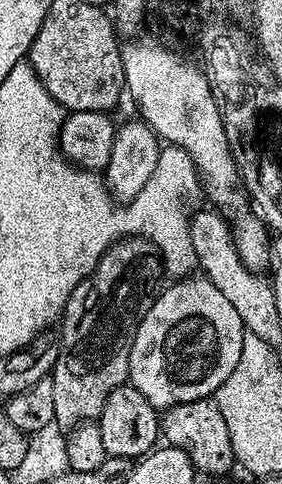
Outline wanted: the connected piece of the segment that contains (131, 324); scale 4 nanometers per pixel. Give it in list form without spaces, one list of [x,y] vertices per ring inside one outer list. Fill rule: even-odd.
[[[122,238],[104,252],[96,268],[72,292],[66,302],[66,309],[60,319],[62,339],[57,339],[58,359],[52,371],[54,383],[52,392],[56,396],[57,429],[69,432],[84,422],[94,422],[102,415],[104,400],[116,388],[127,385],[130,377],[130,357],[132,344],[118,344],[120,338],[130,338],[122,342],[134,342],[136,332],[146,314],[122,314],[110,310],[102,298],[120,276],[120,272],[138,256],[146,254],[146,238]]]

